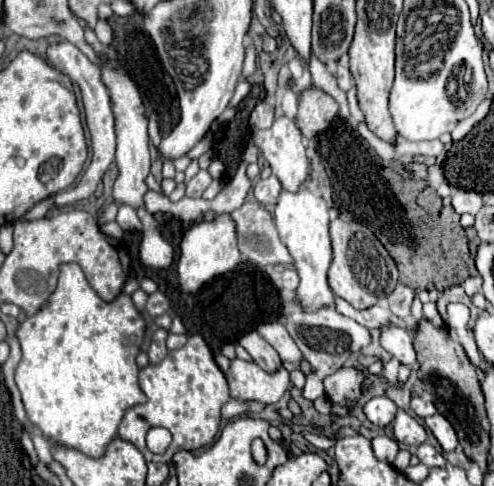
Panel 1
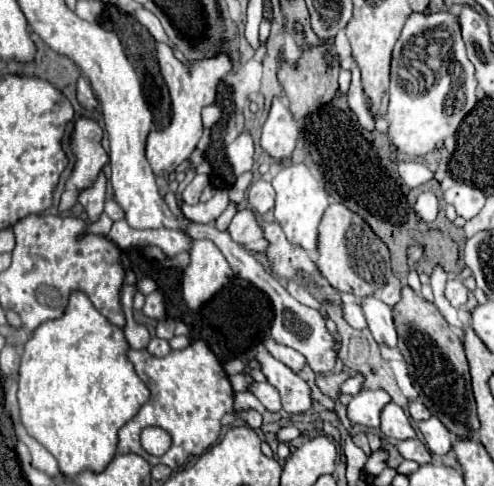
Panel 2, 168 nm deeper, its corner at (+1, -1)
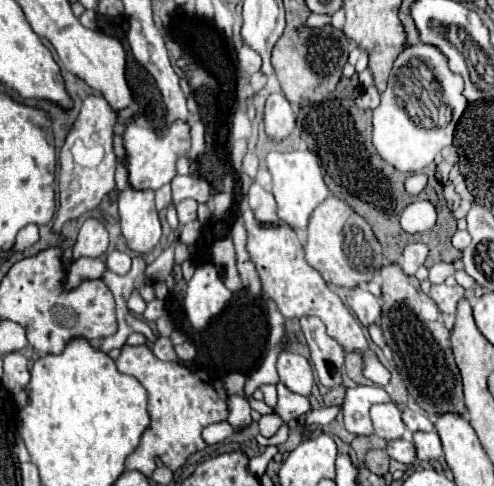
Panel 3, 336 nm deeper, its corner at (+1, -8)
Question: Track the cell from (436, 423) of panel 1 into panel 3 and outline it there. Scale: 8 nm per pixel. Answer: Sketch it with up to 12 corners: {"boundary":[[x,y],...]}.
{"boundary":[[435,432],[413,436],[417,460],[439,460],[441,440]]}

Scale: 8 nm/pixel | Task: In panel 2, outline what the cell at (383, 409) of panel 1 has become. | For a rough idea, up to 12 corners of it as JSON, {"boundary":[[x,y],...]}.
{"boundary":[[361,389],[347,405],[353,423],[379,429],[391,397]]}

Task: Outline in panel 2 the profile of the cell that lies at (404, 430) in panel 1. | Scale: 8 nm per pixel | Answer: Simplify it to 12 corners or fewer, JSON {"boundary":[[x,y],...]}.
{"boundary":[[395,403],[381,411],[385,437],[417,437],[409,417]]}

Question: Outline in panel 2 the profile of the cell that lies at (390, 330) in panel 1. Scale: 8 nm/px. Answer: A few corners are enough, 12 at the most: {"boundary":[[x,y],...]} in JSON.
{"boundary":[[377,297],[361,301],[373,339],[397,347],[393,309]]}

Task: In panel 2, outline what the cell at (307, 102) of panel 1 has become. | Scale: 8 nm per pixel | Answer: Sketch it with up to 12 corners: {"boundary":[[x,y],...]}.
{"boundary":[[333,41],[303,51],[297,69],[281,65],[295,119],[335,99]]}

